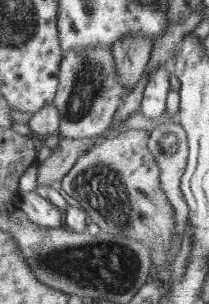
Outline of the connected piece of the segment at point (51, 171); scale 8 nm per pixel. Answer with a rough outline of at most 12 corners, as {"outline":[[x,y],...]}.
{"outline":[[98,136],[59,138],[39,165],[37,187],[58,185]]}

